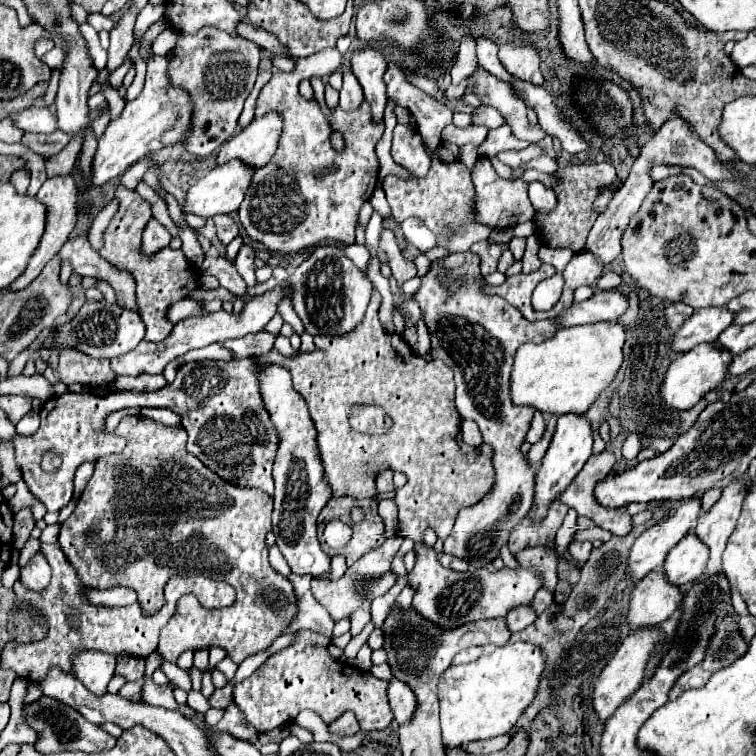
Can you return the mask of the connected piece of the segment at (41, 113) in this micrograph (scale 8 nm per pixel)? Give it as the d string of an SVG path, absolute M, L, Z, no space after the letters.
M32 106L22 112L10 114L14 124L24 132L42 132L52 134L56 130L56 116L46 106Z

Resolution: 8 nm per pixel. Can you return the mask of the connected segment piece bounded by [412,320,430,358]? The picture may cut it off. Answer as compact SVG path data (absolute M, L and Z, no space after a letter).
M422 320L418 322L418 342L412 346L412 350L414 350L414 354L418 354L422 358L426 352L430 352L430 338L428 338L428 330Z

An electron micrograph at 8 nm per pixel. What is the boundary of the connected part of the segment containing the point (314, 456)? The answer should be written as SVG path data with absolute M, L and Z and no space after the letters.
M278 364L258 366L256 376L260 394L264 398L264 408L268 410L270 420L280 436L272 472L276 484L272 514L272 532L276 534L276 544L294 574L330 574L330 558L320 550L316 538L316 518L324 504L330 500L332 490L324 474L324 464L318 450L318 434L312 424L308 404L292 388L292 378L286 368Z

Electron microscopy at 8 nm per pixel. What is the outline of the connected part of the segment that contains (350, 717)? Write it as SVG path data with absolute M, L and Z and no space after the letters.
M346 712L342 714L336 722L328 724L328 732L330 734L336 734L336 736L352 736L360 730L358 722L356 722L356 716L352 712Z

